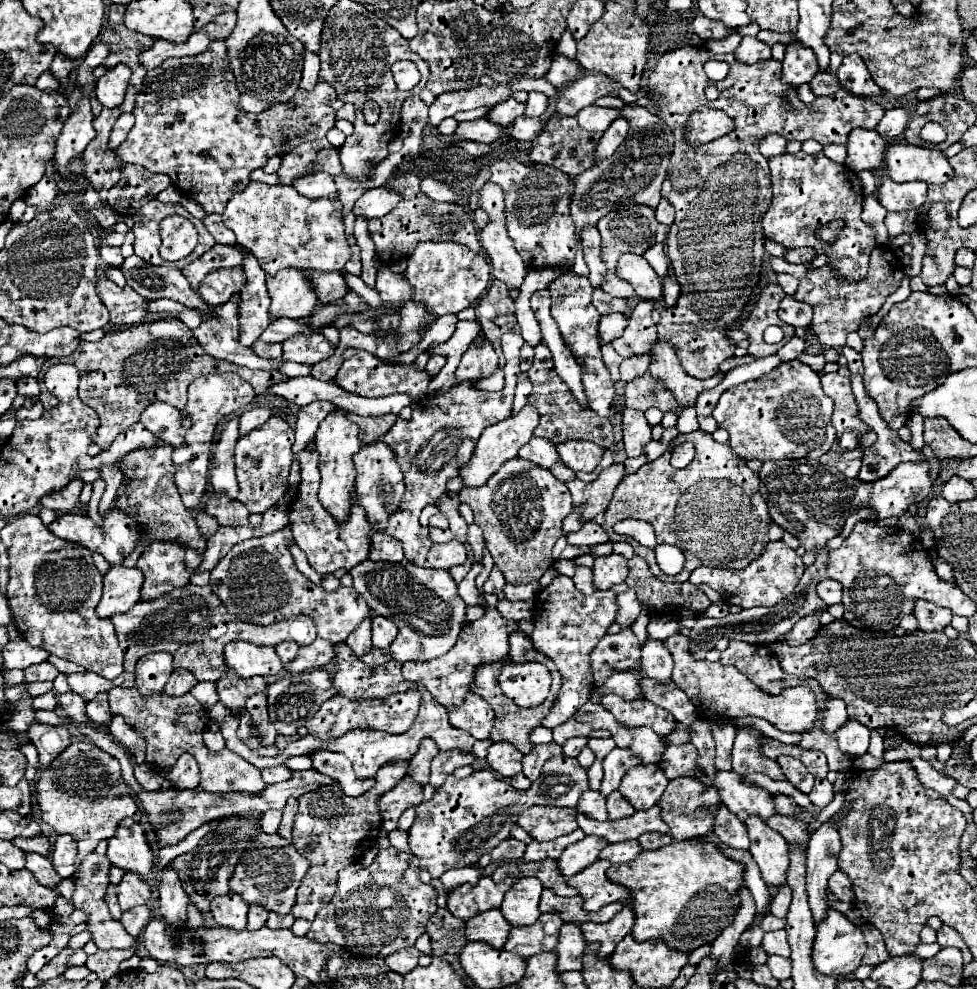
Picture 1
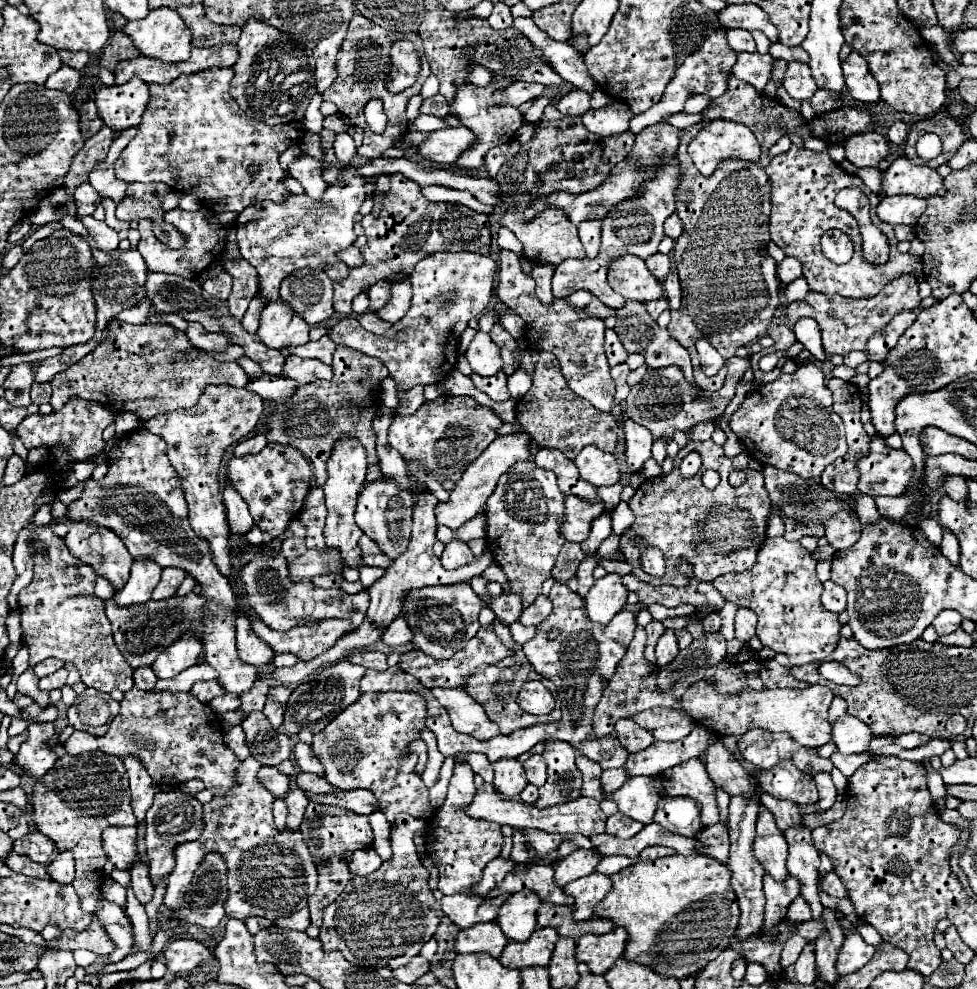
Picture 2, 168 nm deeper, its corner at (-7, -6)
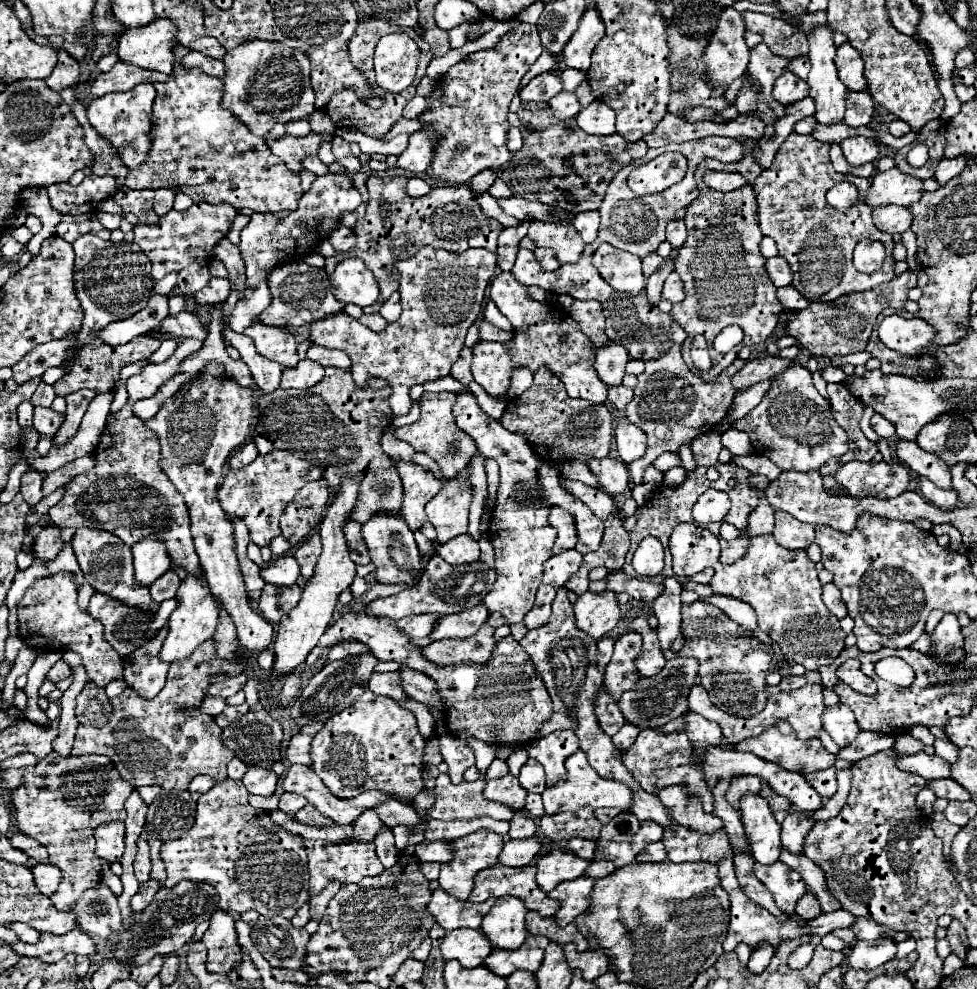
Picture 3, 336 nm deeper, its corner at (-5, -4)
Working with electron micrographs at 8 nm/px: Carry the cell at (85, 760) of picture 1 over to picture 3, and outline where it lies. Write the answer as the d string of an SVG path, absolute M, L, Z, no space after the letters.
M51 752L45 760L39 760L33 772L23 776L23 784L11 792L11 804L15 806L15 824L19 832L35 838L49 852L49 864L61 868L63 880L51 902L57 910L67 912L79 892L95 886L101 880L101 860L95 856L93 830L103 822L123 820L125 800L133 792L129 782L119 778L115 766L107 756L71 756L59 758Z

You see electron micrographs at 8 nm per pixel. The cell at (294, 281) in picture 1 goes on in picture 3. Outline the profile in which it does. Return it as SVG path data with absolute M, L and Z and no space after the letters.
M253 322L243 334L255 342L257 354L263 354L273 362L279 362L285 368L295 368L295 364L299 362L295 336L285 328L263 326L261 322Z

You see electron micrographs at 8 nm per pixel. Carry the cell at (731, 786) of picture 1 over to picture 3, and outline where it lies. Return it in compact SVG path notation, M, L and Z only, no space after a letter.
M695 712L685 714L685 732L689 736L689 742L693 744L693 750L699 752L699 754L703 754L703 750L709 744L723 744L719 724L709 722Z

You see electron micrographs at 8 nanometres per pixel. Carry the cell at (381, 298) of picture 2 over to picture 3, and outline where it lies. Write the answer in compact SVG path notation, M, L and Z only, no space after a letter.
M345 258L337 264L329 276L331 292L339 302L357 304L361 308L371 306L379 298L379 286L373 274L359 258Z

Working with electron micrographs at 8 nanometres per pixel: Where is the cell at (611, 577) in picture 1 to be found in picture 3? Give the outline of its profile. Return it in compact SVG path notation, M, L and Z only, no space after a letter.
M585 592L573 604L575 624L593 640L605 638L619 622L619 602L615 592Z

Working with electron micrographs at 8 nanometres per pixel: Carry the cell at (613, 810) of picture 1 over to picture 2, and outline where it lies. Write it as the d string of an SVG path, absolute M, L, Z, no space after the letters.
M615 812L615 814L611 814L609 818L607 818L607 834L613 834L613 836L617 836L617 838L631 838L631 836L635 836L639 830L643 828L643 824L641 822L635 822L635 820L631 820L631 818L627 818L625 814L621 814L621 812Z

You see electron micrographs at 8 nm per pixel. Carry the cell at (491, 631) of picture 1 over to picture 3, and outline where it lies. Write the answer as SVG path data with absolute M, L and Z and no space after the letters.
M483 624L471 638L437 640L425 646L423 654L427 660L435 664L457 664L457 662L485 664L491 658L493 648L495 648L493 628L489 624Z

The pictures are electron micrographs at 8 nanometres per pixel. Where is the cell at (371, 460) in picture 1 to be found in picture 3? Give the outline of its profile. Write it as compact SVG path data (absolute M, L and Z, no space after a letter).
M375 514L367 524L363 524L363 538L371 556L371 562L377 566L375 580L381 584L407 584L409 588L417 586L421 572L421 556L413 538L413 532L407 528L405 520L391 514Z

